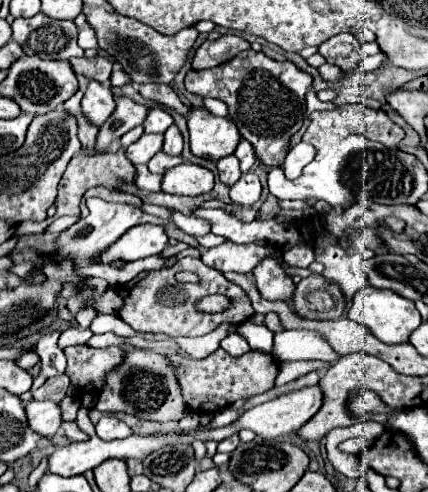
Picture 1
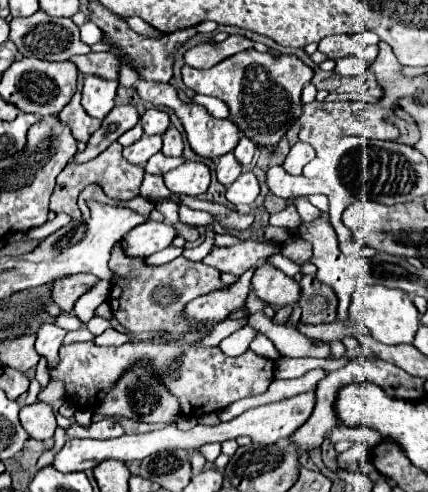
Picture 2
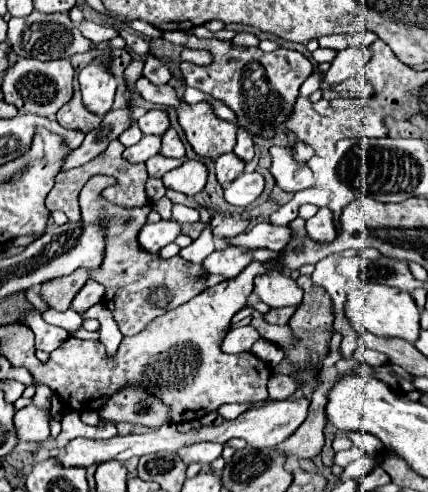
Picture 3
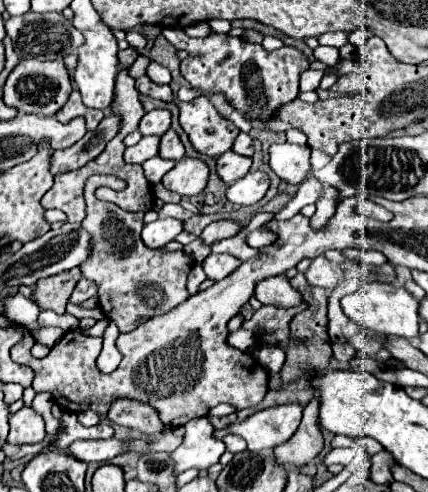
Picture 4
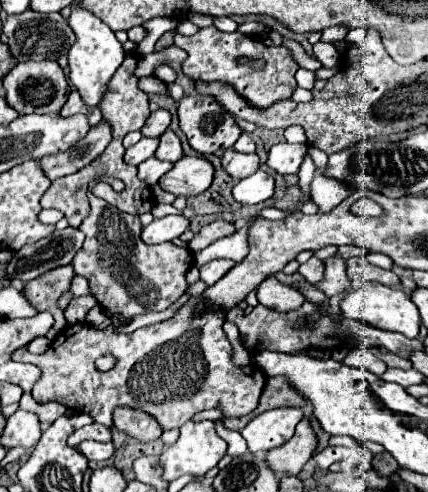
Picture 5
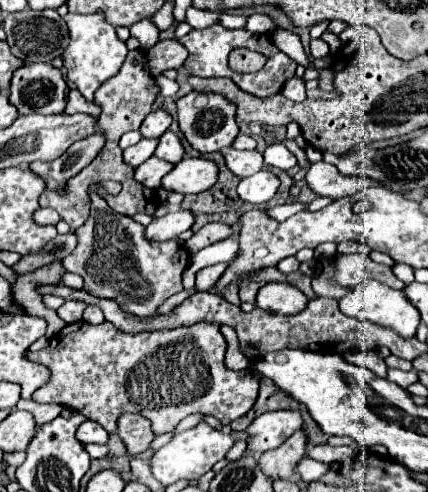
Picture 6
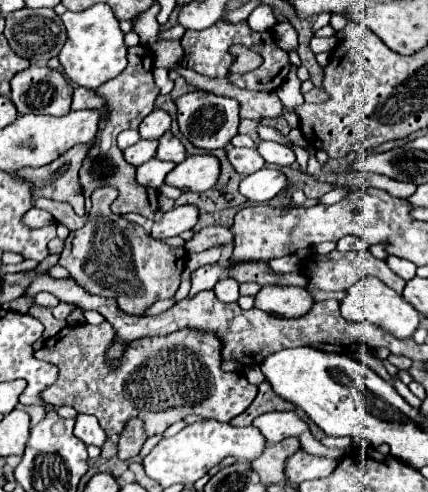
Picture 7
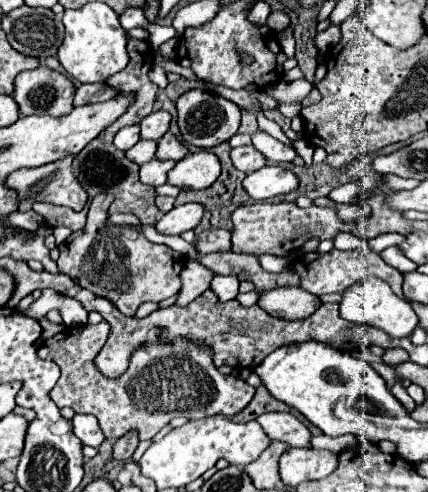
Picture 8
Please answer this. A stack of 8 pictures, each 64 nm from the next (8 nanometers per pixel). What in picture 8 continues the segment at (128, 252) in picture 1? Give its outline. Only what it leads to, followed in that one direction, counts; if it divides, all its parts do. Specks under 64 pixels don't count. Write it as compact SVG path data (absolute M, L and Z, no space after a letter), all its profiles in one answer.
M200 204L174 206L170 212L162 216L162 220L158 220L154 228L160 234L182 234L186 230L194 230L200 224L202 214L204 214L204 206Z

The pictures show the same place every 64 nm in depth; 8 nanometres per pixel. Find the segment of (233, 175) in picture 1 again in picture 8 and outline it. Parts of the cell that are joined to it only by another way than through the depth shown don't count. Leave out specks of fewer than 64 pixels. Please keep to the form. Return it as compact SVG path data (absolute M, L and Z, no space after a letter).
M254 146L232 148L230 158L232 158L232 164L244 174L252 174L252 172L260 170L260 166L266 166L264 156L260 156L260 152L254 150Z

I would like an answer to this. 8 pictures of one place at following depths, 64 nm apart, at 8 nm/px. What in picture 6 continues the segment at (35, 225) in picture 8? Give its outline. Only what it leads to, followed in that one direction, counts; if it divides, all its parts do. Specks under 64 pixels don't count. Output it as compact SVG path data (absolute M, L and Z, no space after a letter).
M38 208L36 214L34 214L34 220L38 224L58 224L60 214L56 210L50 210L50 208Z

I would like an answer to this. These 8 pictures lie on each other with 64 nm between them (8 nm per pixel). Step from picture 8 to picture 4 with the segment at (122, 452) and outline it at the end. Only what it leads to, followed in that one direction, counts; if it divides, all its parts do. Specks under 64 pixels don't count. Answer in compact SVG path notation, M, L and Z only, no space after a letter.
M132 398L114 400L106 418L114 424L142 430L148 436L160 434L164 428L156 408L152 408L148 402L140 402L140 400L132 400Z

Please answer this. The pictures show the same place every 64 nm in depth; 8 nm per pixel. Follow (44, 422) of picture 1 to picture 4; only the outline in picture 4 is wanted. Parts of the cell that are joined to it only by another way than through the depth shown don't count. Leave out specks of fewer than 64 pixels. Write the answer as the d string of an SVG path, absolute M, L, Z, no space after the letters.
M22 408L10 416L10 444L38 444L46 438L42 416L34 408Z

